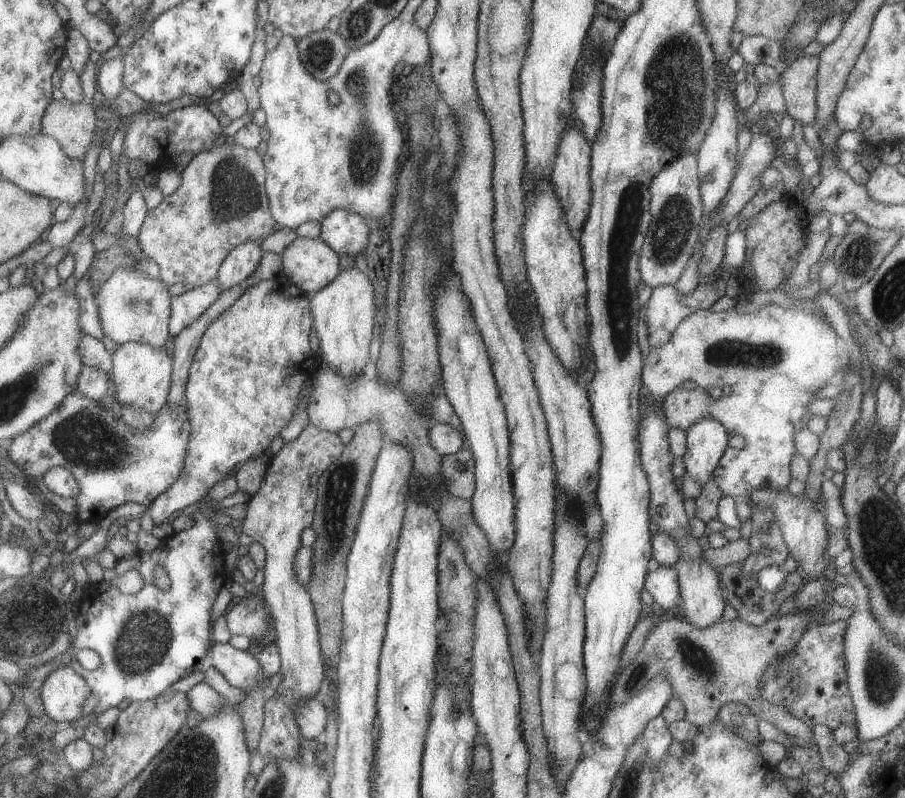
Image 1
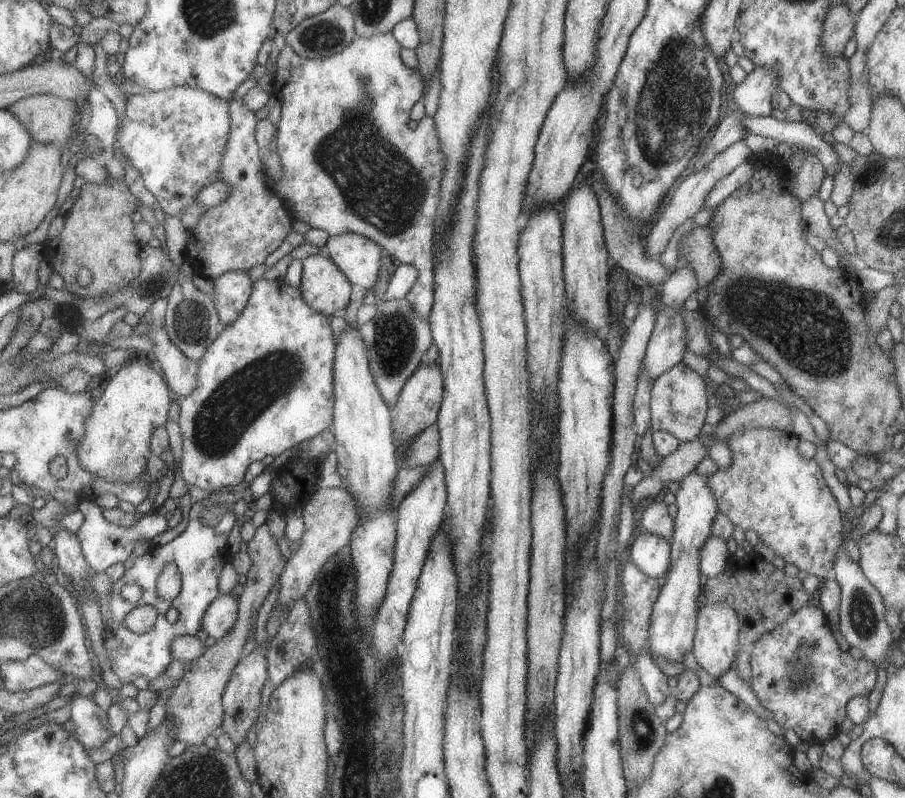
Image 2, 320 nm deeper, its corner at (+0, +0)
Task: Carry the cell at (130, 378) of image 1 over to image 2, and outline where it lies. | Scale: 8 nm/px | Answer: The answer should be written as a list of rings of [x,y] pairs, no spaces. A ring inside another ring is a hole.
[[[138,356],[123,367],[111,371],[101,380],[101,384],[102,388],[97,393],[98,399],[94,401],[88,418],[84,420],[84,433],[77,440],[78,465],[110,483],[130,483],[135,479],[140,480],[140,476],[146,470],[147,458],[152,454],[151,433],[157,427],[164,426],[172,394],[164,378],[155,372],[149,359],[143,356]]]

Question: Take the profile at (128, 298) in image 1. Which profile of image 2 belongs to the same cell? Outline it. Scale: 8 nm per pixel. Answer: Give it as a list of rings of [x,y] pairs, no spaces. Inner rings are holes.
[[[162,298],[153,302],[148,308],[151,319],[149,335],[153,346],[148,359],[157,360],[163,371],[163,378],[172,396],[176,398],[186,397],[198,383],[196,361],[184,355],[167,336],[163,328],[163,318],[166,311],[167,299]]]

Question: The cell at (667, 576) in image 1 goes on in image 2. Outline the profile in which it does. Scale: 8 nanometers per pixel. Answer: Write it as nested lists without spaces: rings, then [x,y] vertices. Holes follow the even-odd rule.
[[[637,531],[631,540],[629,558],[647,575],[662,581],[670,565],[670,544],[666,538]]]

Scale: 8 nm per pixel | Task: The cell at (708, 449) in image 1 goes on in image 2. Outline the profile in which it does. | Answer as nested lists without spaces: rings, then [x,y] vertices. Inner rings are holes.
[[[691,471],[679,482],[676,496],[676,517],[673,534],[670,536],[670,565],[663,577],[660,591],[650,614],[648,628],[649,653],[658,654],[667,660],[681,662],[685,651],[690,651],[696,631],[697,598],[702,590],[699,581],[700,564],[698,552],[711,535],[716,507],[715,497],[709,490],[706,478]]]

